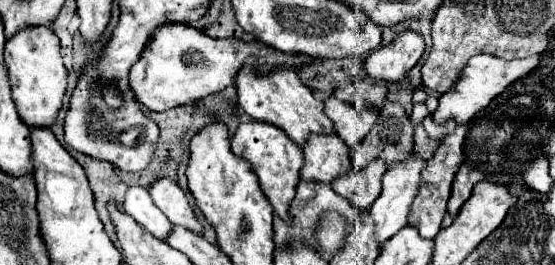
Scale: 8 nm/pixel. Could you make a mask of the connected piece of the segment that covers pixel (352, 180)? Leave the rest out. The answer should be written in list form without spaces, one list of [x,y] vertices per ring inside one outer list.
[[[375,159],[363,173],[355,173],[353,169],[345,179],[337,179],[331,183],[333,191],[345,199],[349,199],[359,211],[369,209],[373,201],[381,195],[381,177],[385,173],[385,163]]]

